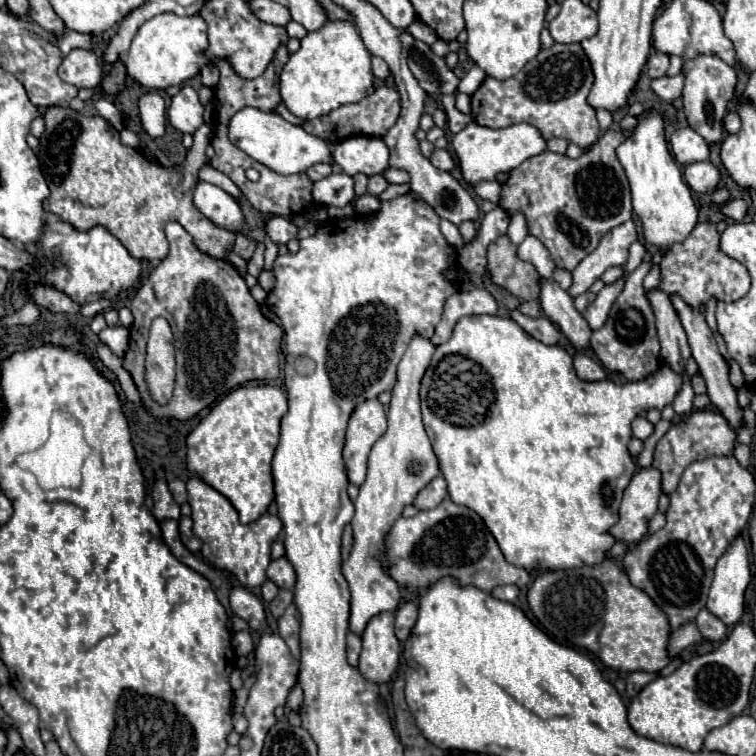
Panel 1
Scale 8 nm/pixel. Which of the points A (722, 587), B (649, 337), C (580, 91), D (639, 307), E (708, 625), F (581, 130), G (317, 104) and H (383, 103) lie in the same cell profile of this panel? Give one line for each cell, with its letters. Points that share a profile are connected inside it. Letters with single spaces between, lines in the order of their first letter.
A
B D
C F
E
G
H

